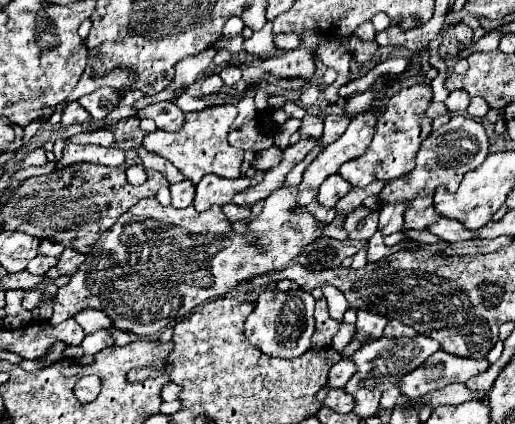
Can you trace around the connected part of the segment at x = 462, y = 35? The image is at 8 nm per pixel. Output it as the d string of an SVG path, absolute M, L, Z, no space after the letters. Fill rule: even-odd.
M458 23L458 25L454 27L454 31L456 31L456 39L458 39L462 45L468 45L468 43L472 43L472 35L474 35L474 31L472 31L468 25L464 25L464 23Z

